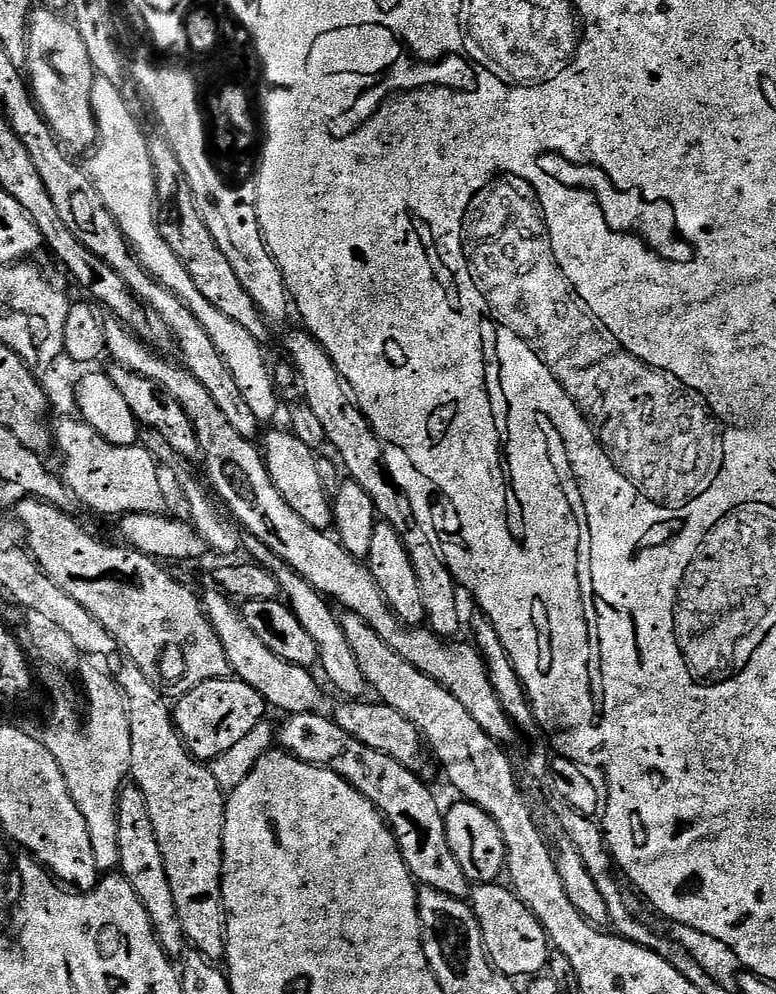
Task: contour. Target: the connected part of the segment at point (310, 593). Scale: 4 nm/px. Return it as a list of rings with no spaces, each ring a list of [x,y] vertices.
[[[253,539],[251,559],[263,568],[269,568],[276,575],[276,581],[280,583],[281,591],[285,596],[286,603],[292,609],[292,613],[302,622],[302,626],[317,643],[319,652],[319,667],[324,667],[328,680],[338,688],[346,698],[360,698],[365,691],[369,691],[368,679],[362,674],[362,666],[358,666],[358,658],[354,656],[354,650],[350,648],[350,642],[346,640],[346,634],[342,630],[337,613],[332,613],[333,605],[324,597],[317,588],[306,578],[302,578],[296,571],[284,563],[281,556],[276,556],[258,539]]]

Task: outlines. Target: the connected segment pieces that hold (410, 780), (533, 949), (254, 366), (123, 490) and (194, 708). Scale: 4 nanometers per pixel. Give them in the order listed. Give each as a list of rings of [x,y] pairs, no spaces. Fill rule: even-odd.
[[[297,713],[296,716],[299,720],[308,720],[308,732],[296,732],[296,736],[288,736],[281,747],[299,760],[319,764],[338,773],[367,797],[383,813],[395,833],[400,852],[414,880],[425,887],[438,889],[447,896],[467,899],[470,894],[469,875],[449,846],[443,807],[440,808],[435,794],[420,780],[422,778],[389,755],[358,742],[342,730],[335,719],[326,718],[327,715]],[[292,740],[296,740],[296,744],[292,744]]]
[[[484,882],[472,892],[470,903],[483,930],[484,948],[488,952],[490,963],[503,976],[535,977],[545,971],[543,968],[547,966],[550,954],[552,955],[551,940],[543,924],[528,905],[507,885],[505,887],[502,885]]]
[[[116,96],[112,104],[116,107],[116,113],[113,114],[112,120],[103,121],[98,147],[95,149],[96,157],[92,160],[92,168],[90,167],[91,175],[100,188],[101,194],[104,195],[108,208],[121,224],[136,257],[160,284],[167,285],[168,289],[175,293],[176,297],[194,314],[194,318],[198,318],[198,322],[202,322],[206,334],[210,334],[226,366],[234,374],[234,382],[238,382],[238,390],[242,390],[242,398],[246,398],[250,410],[254,410],[254,414],[261,422],[268,422],[268,419],[275,414],[280,400],[276,397],[277,381],[270,368],[268,372],[264,352],[260,349],[261,341],[251,336],[242,326],[238,326],[238,322],[226,318],[226,314],[218,311],[205,298],[202,290],[196,288],[194,278],[188,273],[188,267],[174,252],[158,223],[156,172],[152,169],[152,152],[148,149],[148,140],[144,137],[143,130],[136,125],[127,102],[122,97]]]
[[[83,419],[64,420],[54,428],[54,444],[64,455],[64,472],[62,479],[72,495],[76,497],[81,505],[84,504],[92,512],[100,516],[113,516],[119,518],[127,516],[129,512],[159,512],[165,511],[161,483],[158,482],[158,460],[151,456],[146,449],[140,448],[139,443],[135,444],[111,444],[98,430],[85,424]]]
[[[235,676],[210,679],[179,697],[174,708],[177,731],[192,755],[202,762],[211,762],[225,754],[260,723],[267,715],[266,699]]]

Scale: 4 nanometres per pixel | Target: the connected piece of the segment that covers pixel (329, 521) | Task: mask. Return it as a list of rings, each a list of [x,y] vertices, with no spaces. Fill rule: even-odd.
[[[293,431],[272,432],[262,443],[264,463],[268,465],[268,473],[282,498],[310,526],[321,530],[333,527],[334,515],[330,503],[330,492],[324,489],[324,476],[320,473],[320,464],[316,461],[317,453],[305,442],[300,442]]]

